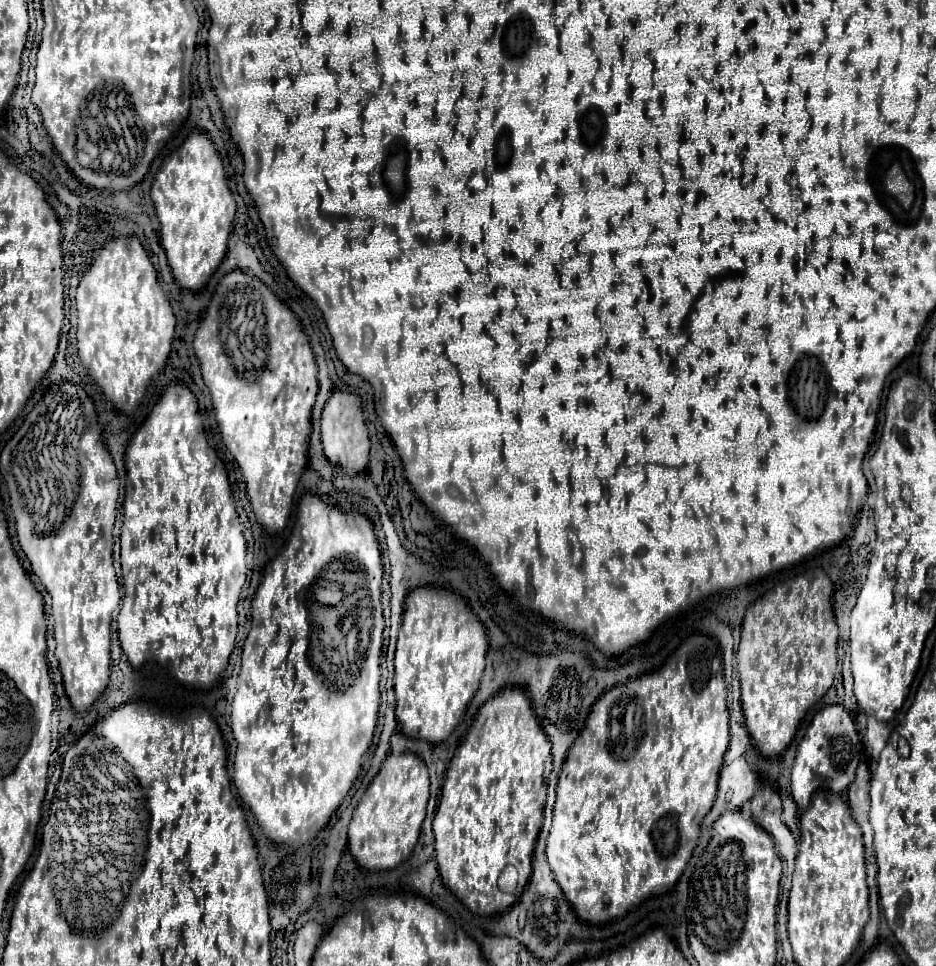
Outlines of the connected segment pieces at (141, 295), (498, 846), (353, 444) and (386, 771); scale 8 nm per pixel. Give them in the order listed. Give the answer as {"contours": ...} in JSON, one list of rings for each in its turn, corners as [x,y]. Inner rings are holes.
{"contours":[[[[136,236],[108,240],[86,268],[78,290],[78,356],[108,400],[122,412],[132,412],[146,386],[166,364],[176,316],[160,288],[156,268]]],[[[508,686],[482,704],[476,720],[450,760],[434,816],[436,862],[444,884],[450,886],[462,904],[480,916],[498,914],[510,908],[520,898],[530,878],[534,842],[544,820],[546,786],[552,770],[550,746],[548,736],[536,720],[530,696],[518,686]],[[506,866],[516,866],[518,870],[518,888],[514,894],[500,892],[498,888],[498,878]]],[[[334,388],[322,410],[320,430],[322,430],[324,454],[328,456],[330,462],[338,462],[340,470],[348,472],[348,474],[366,470],[370,440],[368,440],[368,428],[366,428],[364,416],[362,416],[362,398],[358,394]]],[[[412,752],[388,754],[350,820],[348,848],[356,864],[368,870],[392,870],[404,862],[418,840],[428,798],[430,780],[424,760]]]]}

